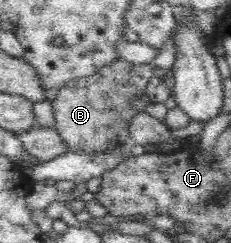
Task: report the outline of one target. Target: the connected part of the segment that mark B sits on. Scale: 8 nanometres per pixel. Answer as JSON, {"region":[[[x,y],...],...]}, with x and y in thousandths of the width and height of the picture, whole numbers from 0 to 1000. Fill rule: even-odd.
{"region":[[[502,247],[481,263],[446,267],[429,300],[372,317],[333,317],[290,333],[229,407],[238,527],[294,613],[325,626],[463,626],[494,601],[558,609],[571,572],[558,551],[558,514],[589,465],[623,457],[654,416],[636,395],[636,350],[662,317],[667,272],[649,263],[580,263],[558,251]]]}

